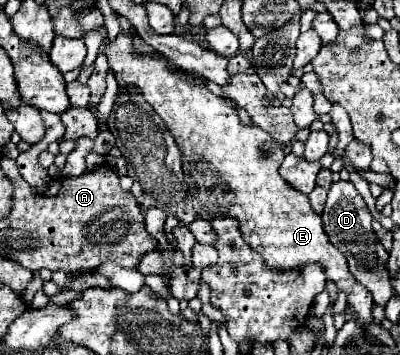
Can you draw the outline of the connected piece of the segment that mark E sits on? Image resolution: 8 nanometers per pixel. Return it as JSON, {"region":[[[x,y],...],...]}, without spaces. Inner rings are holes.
{"region":[[[121,31],[103,51],[119,89],[131,93],[131,87],[137,87],[171,131],[181,153],[185,183],[197,217],[207,221],[225,215],[235,217],[245,241],[265,257],[269,267],[291,269],[295,265],[321,263],[327,279],[333,281],[339,291],[347,293],[347,303],[355,309],[355,315],[347,317],[355,319],[359,325],[361,321],[373,321],[373,299],[369,291],[353,279],[345,255],[325,237],[321,217],[311,209],[307,195],[291,189],[279,175],[281,161],[285,159],[281,145],[261,127],[243,125],[237,109],[225,103],[223,97],[205,93],[205,81],[199,75],[187,81],[179,77],[179,69],[167,59],[139,55],[133,47],[133,33]]]}

